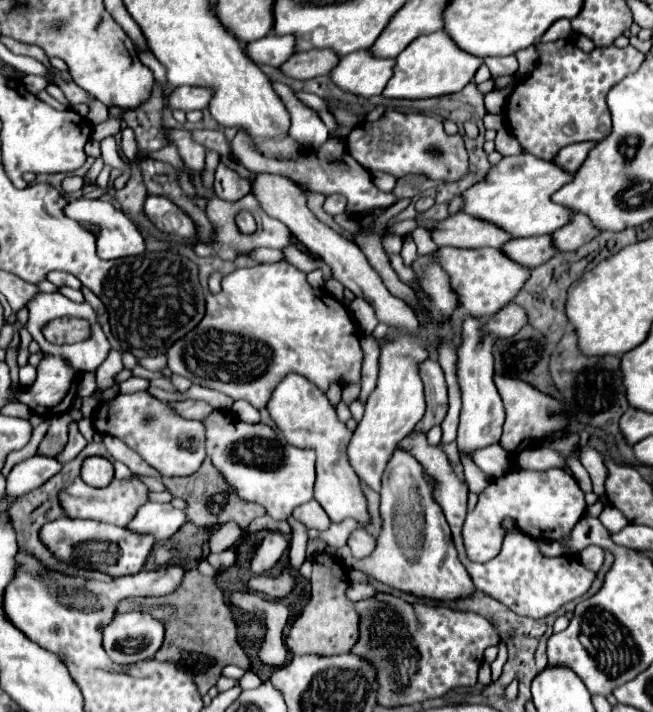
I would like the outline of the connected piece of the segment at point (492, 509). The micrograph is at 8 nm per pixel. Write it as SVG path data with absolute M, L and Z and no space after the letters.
M514 468L510 470L508 474L492 480L482 492L480 492L480 498L478 498L478 504L472 512L468 512L466 516L466 522L464 522L464 530L462 530L462 536L464 536L464 546L466 546L466 552L468 552L468 558L472 562L488 562L492 560L494 556L498 556L500 548L502 548L502 540L506 536L506 530L502 528L502 522L506 518L514 520L516 528L534 538L534 540L564 540L568 538L568 532L574 528L574 524L584 516L586 512L586 504L584 504L584 492L580 490L578 482L566 472L566 470L544 470L544 472L536 472L536 470L520 470L520 468Z

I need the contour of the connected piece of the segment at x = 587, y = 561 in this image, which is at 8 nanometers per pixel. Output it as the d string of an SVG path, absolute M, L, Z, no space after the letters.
M588 546L578 554L578 560L586 568L592 568L594 572L598 572L602 568L602 564L604 564L604 550L598 548L598 546Z

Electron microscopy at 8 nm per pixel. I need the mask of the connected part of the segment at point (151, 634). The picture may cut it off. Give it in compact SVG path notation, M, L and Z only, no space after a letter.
M128 612L116 614L112 624L104 626L104 650L108 652L110 660L116 664L132 664L138 660L152 658L164 642L164 622L152 618L146 612Z

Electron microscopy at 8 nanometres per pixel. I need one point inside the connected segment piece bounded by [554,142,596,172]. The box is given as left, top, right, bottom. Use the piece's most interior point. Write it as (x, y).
(570, 158)

